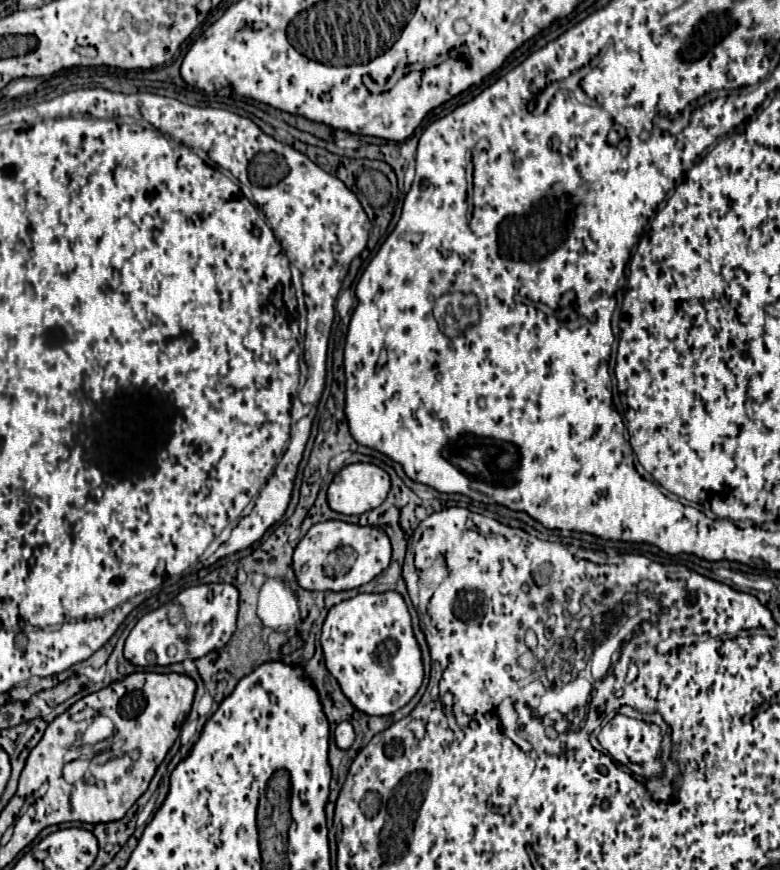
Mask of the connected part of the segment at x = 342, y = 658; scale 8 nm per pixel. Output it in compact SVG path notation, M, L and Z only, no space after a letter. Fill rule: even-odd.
M390 590L380 594L356 594L354 598L342 600L340 604L332 606L324 628L322 628L322 650L326 658L326 668L338 680L342 692L350 698L350 702L364 714L370 716L386 716L400 710L410 698L418 692L424 680L424 664L422 652L412 632L412 618L404 598Z

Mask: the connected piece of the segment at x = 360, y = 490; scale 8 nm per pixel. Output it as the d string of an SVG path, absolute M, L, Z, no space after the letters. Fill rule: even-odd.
M376 464L344 466L328 486L328 504L342 514L364 514L380 506L390 490L390 476Z

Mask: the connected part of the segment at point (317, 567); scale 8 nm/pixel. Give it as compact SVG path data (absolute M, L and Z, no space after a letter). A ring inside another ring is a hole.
M328 520L328 522L318 522L314 524L306 536L300 540L300 544L294 550L294 574L296 580L302 588L306 590L348 590L348 588L358 588L372 578L376 578L384 568L388 568L392 558L392 546L388 534L378 528L378 526L360 526L352 522L342 522L342 520ZM340 546L350 546L356 552L356 562L348 572L328 574L326 562L330 554L340 548Z

